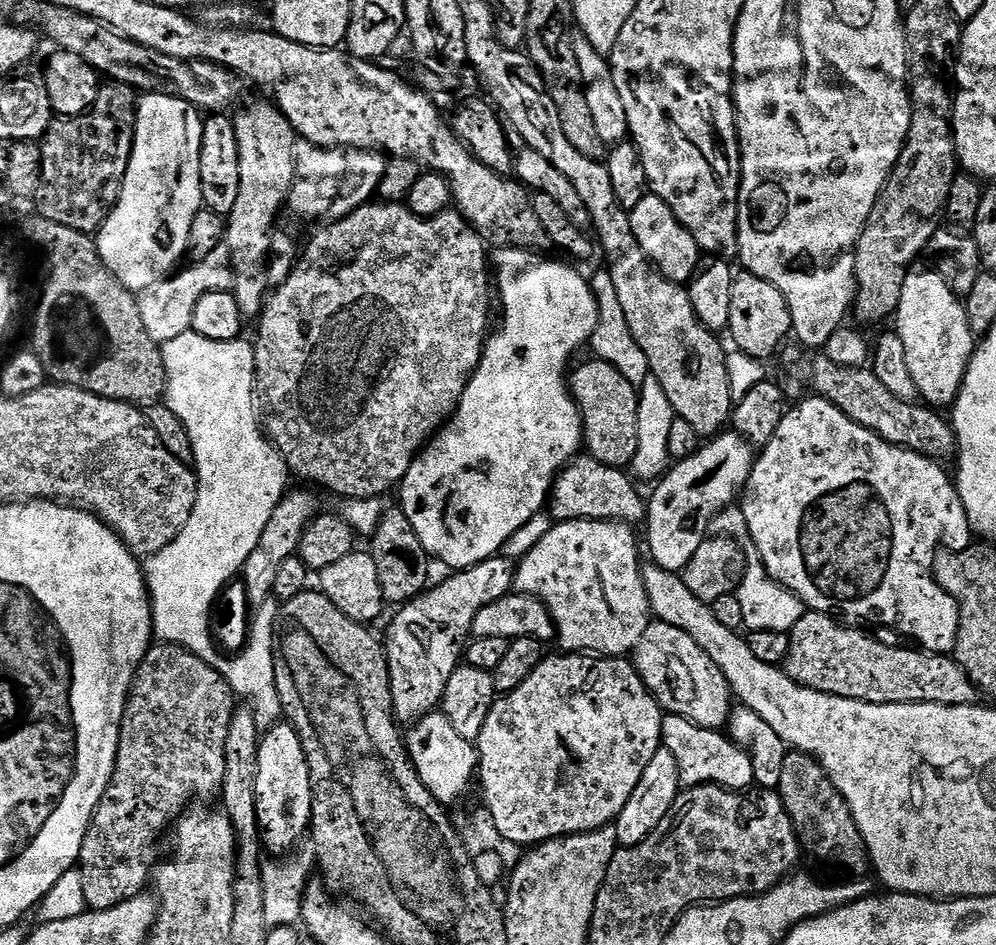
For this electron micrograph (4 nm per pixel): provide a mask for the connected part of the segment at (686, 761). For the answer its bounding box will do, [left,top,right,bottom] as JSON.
[662,714,756,790]

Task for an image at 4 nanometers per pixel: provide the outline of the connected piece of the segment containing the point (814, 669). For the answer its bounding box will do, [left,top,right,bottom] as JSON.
[783,611,978,706]

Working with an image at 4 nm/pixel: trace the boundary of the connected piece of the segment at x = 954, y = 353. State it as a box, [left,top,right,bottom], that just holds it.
[894,271,974,410]

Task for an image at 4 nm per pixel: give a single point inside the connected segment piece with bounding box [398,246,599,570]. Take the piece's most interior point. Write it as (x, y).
(491, 468)

